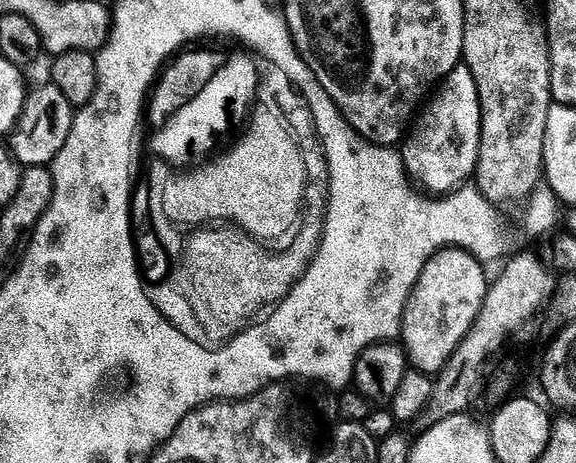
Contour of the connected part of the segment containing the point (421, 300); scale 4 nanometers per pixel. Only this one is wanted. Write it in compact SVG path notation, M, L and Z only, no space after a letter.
M452 246L436 252L425 265L425 269L421 269L419 280L415 283L415 288L411 290L411 295L403 310L401 328L401 343L406 350L410 366L414 370L416 367L419 371L438 373L449 362L451 355L458 350L472 325L477 321L486 299L489 278L487 279L483 269L485 269L484 264L470 252Z

